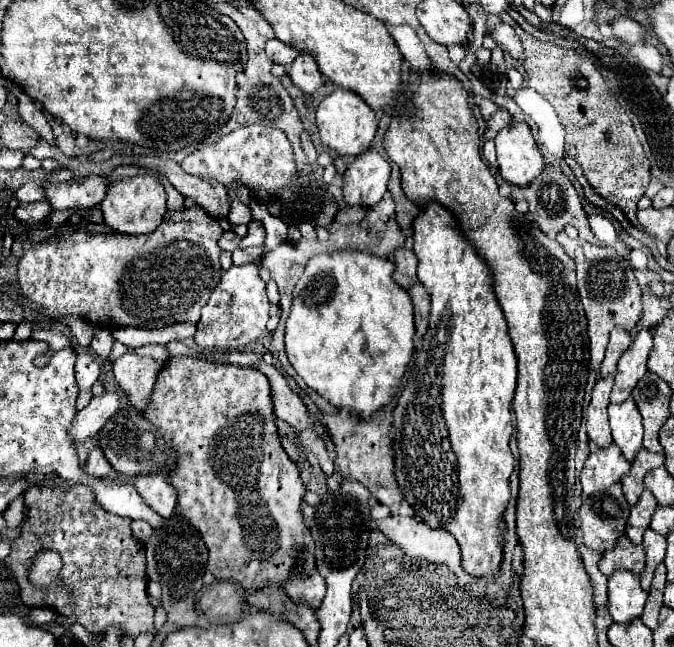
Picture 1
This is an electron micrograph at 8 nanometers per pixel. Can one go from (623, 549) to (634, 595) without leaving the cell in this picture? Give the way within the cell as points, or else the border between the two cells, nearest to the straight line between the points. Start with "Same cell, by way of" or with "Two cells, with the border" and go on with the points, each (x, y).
Two cells, with the border (608, 577), (611, 576), (616, 570), (621, 569), (629, 570), (630, 572), (639, 575)

